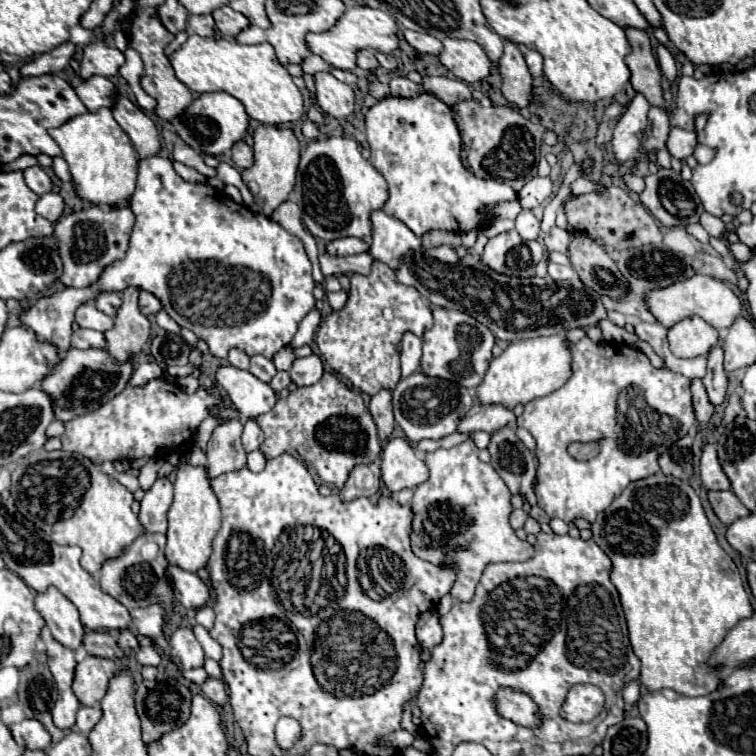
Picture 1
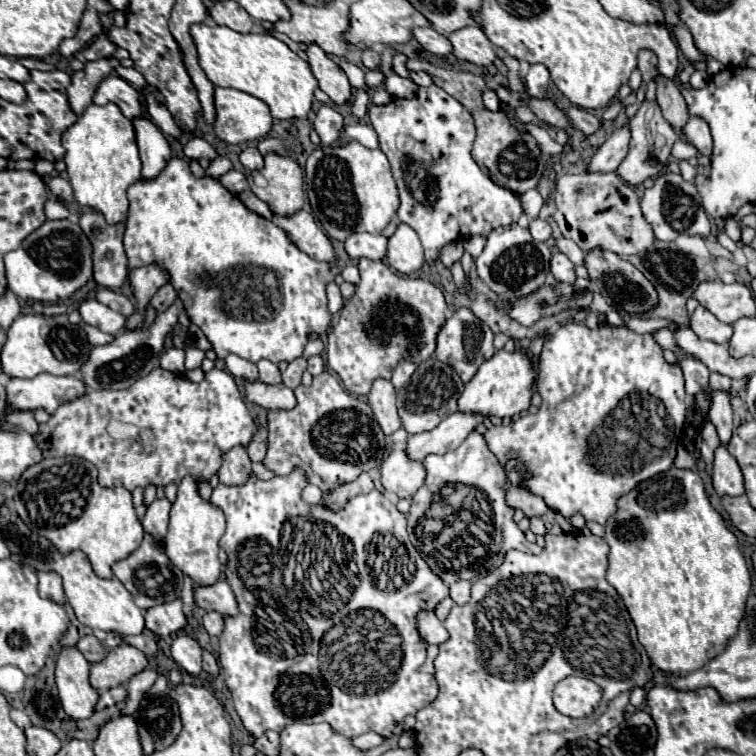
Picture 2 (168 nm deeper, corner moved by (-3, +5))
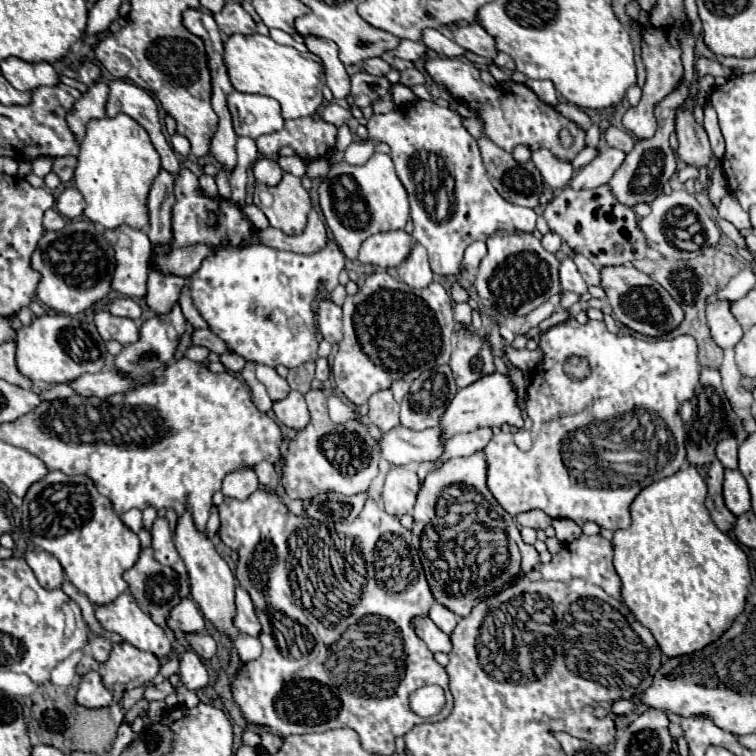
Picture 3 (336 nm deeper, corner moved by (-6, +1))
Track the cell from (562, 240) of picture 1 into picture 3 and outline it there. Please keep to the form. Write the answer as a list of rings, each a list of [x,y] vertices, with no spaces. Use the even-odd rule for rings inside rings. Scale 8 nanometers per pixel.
[[[575,255],[573,261],[575,261],[577,269],[581,271],[581,275],[583,275],[583,279],[585,279],[587,285],[599,285],[599,283],[601,283],[599,269],[597,269],[587,257],[583,257],[583,255]]]

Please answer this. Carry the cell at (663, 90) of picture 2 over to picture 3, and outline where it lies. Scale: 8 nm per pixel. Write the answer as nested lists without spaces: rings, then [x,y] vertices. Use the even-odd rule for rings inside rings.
[[[689,109],[679,111],[677,123],[675,123],[675,133],[679,137],[679,149],[677,149],[679,159],[697,169],[707,167],[707,163],[713,157],[713,151],[709,147],[705,129],[701,129],[695,123],[695,117]]]

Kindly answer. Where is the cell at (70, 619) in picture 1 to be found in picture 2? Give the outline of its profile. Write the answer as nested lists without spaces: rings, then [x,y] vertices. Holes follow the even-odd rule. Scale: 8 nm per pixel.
[[[40,571],[38,573],[38,591],[42,597],[50,599],[50,601],[58,601],[60,605],[66,603],[64,591],[62,591],[62,579],[60,575],[52,573],[52,571]]]

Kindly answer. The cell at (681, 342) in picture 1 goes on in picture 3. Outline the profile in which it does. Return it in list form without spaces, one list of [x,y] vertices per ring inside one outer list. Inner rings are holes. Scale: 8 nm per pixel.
[[[715,301],[707,307],[707,321],[711,327],[713,341],[723,347],[731,349],[737,345],[737,341],[743,337],[743,329],[737,323],[737,319],[731,313],[731,301]]]

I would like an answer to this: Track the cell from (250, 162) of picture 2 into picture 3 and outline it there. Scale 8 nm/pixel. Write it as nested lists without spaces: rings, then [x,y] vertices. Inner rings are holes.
[[[261,157],[253,165],[253,173],[255,173],[255,179],[267,187],[279,185],[279,181],[283,177],[283,169],[279,167],[279,163],[275,159],[267,159],[267,157]]]

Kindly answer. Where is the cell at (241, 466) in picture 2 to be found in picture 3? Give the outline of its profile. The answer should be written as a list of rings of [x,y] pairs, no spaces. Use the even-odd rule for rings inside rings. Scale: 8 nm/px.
[[[241,469],[241,471],[233,471],[223,479],[223,487],[221,493],[225,497],[233,497],[233,499],[247,499],[251,493],[255,493],[259,487],[257,475],[253,469]]]

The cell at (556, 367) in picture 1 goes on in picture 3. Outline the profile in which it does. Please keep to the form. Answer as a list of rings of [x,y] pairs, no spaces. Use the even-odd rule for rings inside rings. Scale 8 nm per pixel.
[[[493,373],[487,375],[479,381],[475,381],[473,385],[459,389],[457,395],[453,397],[453,401],[449,403],[449,407],[445,409],[445,413],[441,415],[439,427],[441,427],[441,443],[445,443],[447,439],[451,439],[457,433],[467,433],[479,427],[501,427],[501,425],[515,425],[515,427],[523,427],[523,419],[519,413],[519,407],[515,405],[515,385],[509,381],[507,375],[501,373]]]

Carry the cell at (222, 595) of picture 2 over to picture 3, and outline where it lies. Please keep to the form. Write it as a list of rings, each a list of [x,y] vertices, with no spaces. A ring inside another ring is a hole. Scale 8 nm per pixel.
[[[237,587],[237,617],[235,617],[235,627],[241,633],[247,633],[251,637],[259,637],[261,633],[261,623],[257,619],[257,613],[253,615],[253,601],[249,597],[249,593],[243,587]]]

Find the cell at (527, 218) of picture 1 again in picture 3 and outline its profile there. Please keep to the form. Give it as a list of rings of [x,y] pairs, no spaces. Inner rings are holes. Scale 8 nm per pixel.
[[[549,231],[547,235],[543,235],[541,243],[543,243],[543,247],[545,247],[549,253],[557,253],[559,247],[561,247],[561,237],[559,237],[557,233],[551,233],[551,231]]]

